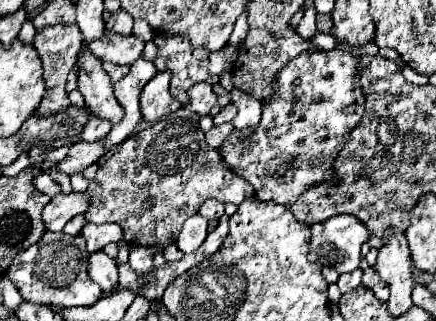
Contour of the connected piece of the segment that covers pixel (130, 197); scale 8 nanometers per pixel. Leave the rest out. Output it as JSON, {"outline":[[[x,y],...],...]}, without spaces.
{"outline":[[[182,107],[180,111],[158,121],[156,125],[152,125],[144,131],[132,133],[120,145],[118,153],[114,153],[110,159],[106,159],[106,163],[100,165],[98,175],[92,179],[92,183],[90,183],[92,209],[88,209],[88,213],[84,213],[86,221],[118,223],[124,231],[124,239],[130,245],[144,245],[144,247],[152,247],[154,251],[160,251],[166,245],[176,241],[184,219],[198,211],[200,201],[216,199],[220,203],[240,205],[244,199],[254,199],[252,185],[248,185],[248,181],[244,181],[242,177],[232,173],[232,169],[228,169],[228,165],[220,157],[220,153],[216,149],[208,147],[198,121],[200,121],[198,113],[192,113],[190,109]]]}

